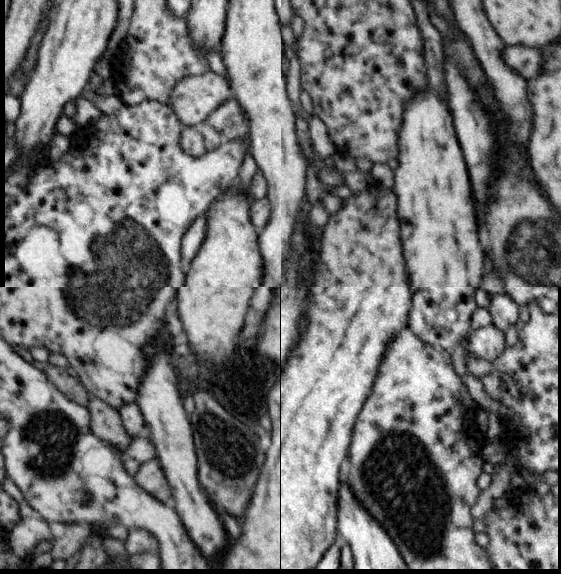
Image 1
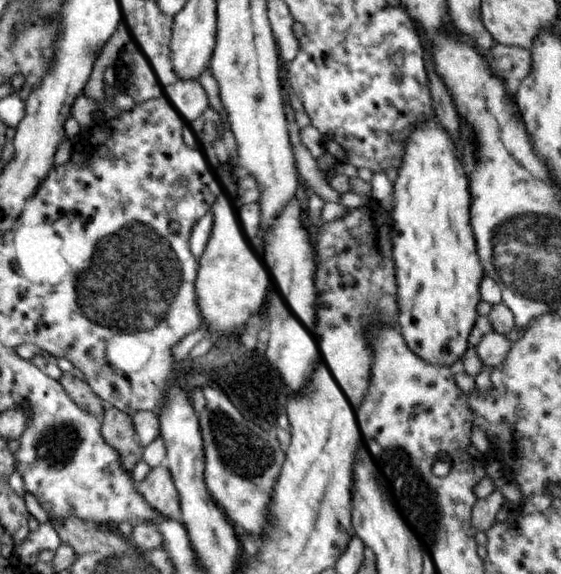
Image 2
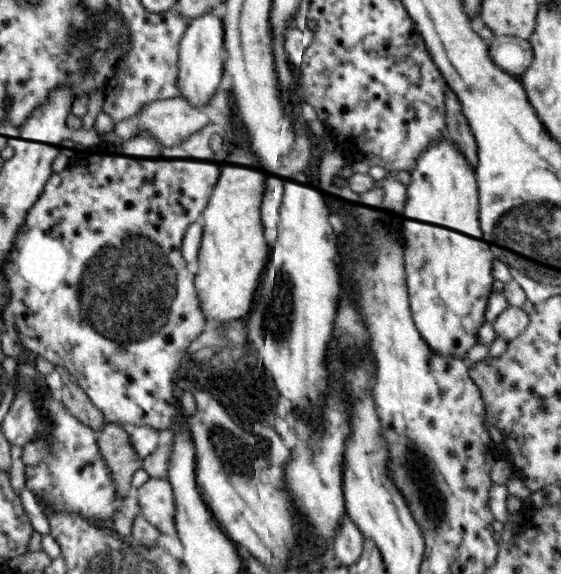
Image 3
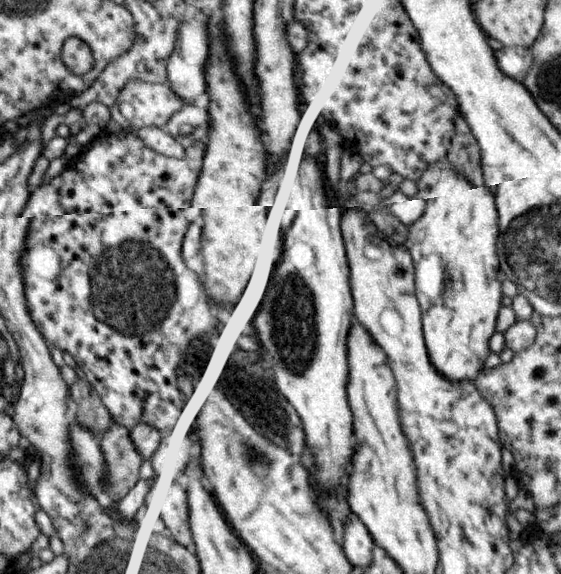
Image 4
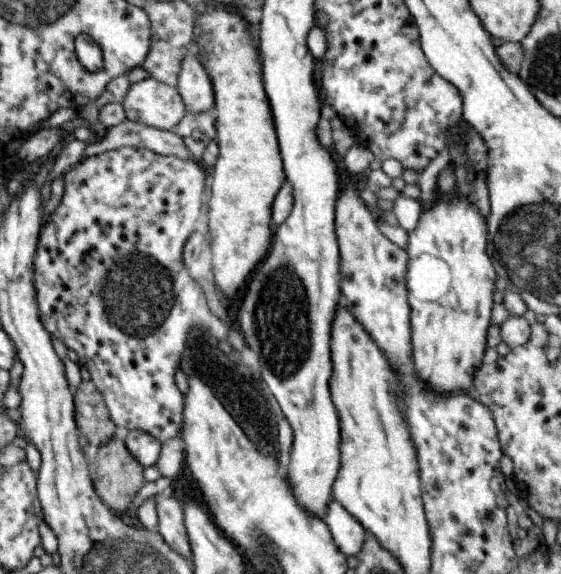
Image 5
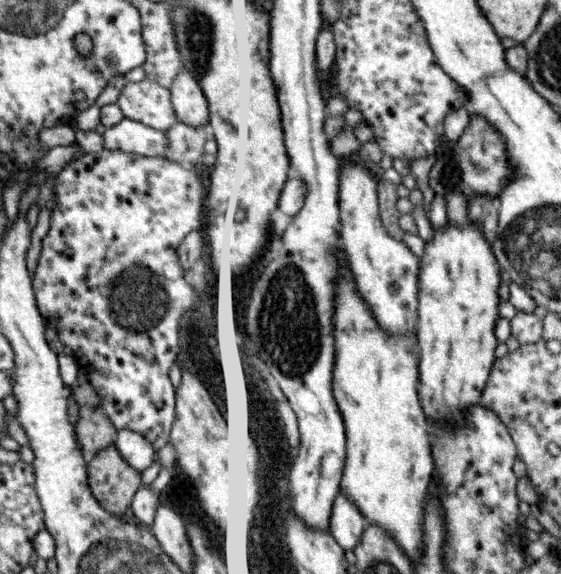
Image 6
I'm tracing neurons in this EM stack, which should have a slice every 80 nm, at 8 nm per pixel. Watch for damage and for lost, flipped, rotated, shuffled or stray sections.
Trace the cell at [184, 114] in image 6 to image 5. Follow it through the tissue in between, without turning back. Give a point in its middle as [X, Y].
[195, 86]

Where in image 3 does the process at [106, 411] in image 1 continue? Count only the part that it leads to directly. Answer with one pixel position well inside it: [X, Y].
[115, 441]

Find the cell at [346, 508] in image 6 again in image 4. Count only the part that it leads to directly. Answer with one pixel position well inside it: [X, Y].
[359, 543]

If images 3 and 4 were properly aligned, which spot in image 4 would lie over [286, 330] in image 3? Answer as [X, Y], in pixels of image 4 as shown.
[300, 346]

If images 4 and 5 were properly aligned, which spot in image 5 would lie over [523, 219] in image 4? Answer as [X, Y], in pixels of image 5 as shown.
[511, 218]

